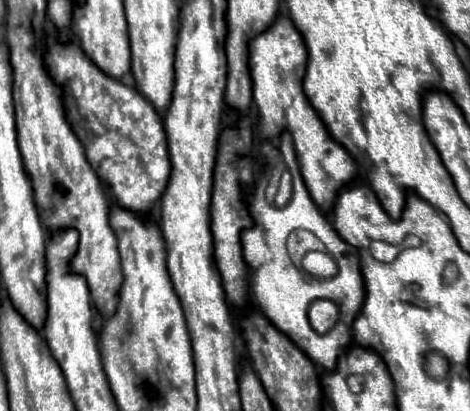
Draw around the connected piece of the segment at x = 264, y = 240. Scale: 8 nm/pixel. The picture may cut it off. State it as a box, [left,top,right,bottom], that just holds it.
[241,133,365,371]

